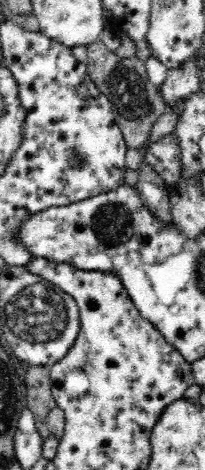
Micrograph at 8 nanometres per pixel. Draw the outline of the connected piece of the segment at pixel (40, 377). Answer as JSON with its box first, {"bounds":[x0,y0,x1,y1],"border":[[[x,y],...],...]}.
{"bounds":[25,365,55,439],"border":[[[29,365],[25,370],[25,406],[32,412],[43,439],[51,435],[47,418],[55,406],[50,379],[51,366]]]}

